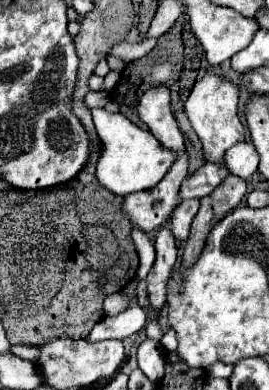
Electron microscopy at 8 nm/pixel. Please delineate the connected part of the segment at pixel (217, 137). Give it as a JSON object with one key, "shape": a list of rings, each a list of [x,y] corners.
{"shape":[[[208,72],[202,80],[198,80],[184,104],[184,112],[196,130],[198,138],[202,140],[204,154],[208,162],[222,164],[224,152],[234,146],[236,142],[244,140],[244,126],[238,118],[238,100],[240,100],[240,88],[214,72]]]}

